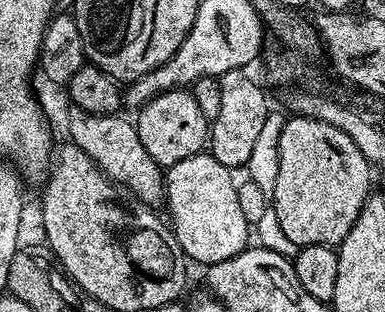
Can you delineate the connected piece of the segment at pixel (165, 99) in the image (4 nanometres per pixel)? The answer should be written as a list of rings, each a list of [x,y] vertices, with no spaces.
[[[189,89],[169,90],[156,94],[141,107],[136,125],[142,147],[163,168],[175,166],[180,160],[199,153],[208,142],[208,126]]]

